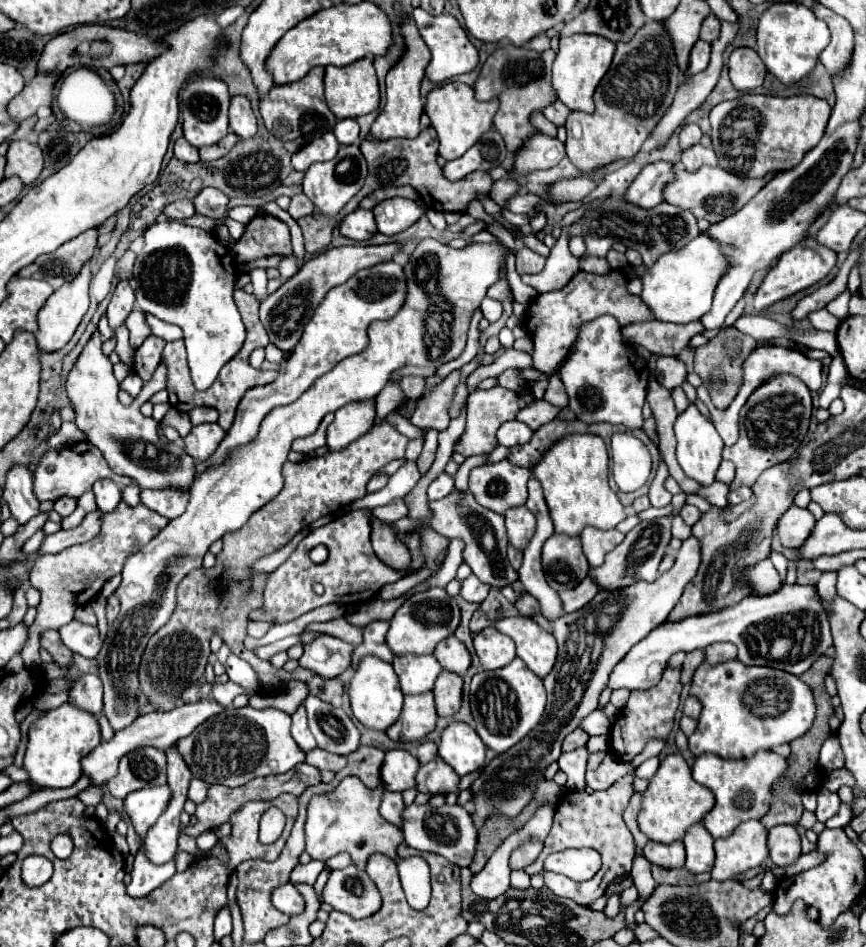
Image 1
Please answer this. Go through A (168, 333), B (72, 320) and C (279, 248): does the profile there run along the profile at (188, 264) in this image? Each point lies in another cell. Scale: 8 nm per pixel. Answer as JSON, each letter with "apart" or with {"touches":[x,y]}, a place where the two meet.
{"A":{"touches":[167,322]},"B":"apart","C":{"touches":[234,257]}}

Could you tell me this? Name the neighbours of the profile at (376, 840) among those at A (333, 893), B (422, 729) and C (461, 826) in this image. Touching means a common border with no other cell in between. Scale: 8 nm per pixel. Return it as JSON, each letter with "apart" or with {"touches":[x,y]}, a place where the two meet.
{"A":{"touches":[358,868]},"B":"apart","C":{"touches":[402,834]}}

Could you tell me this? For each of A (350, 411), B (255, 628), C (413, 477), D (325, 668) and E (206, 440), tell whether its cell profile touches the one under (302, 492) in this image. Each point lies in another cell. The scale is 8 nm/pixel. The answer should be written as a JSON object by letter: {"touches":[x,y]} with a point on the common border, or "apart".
{"A":{"touches":[352,441]},"B":{"touches":[246,627]},"C":{"touches":[356,499]},"D":{"touches":[308,669]},"E":"apart"}

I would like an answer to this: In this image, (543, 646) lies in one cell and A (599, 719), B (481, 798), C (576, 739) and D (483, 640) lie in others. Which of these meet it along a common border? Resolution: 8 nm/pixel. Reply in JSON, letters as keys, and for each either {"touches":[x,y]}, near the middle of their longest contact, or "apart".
{"A":"apart","B":{"touches":[556,655]},"C":"apart","D":{"touches":[508,636]}}

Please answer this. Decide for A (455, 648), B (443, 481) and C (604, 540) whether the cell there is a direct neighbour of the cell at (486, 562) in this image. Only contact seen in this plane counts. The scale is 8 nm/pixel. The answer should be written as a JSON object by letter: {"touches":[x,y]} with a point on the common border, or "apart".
{"A":"apart","B":{"touches":[442,498]},"C":"apart"}

